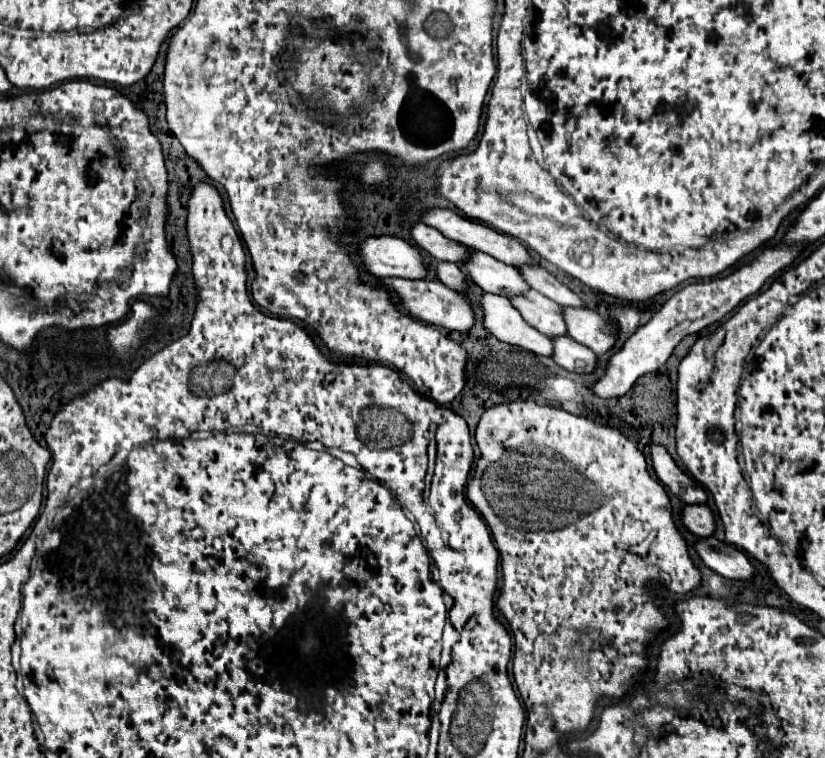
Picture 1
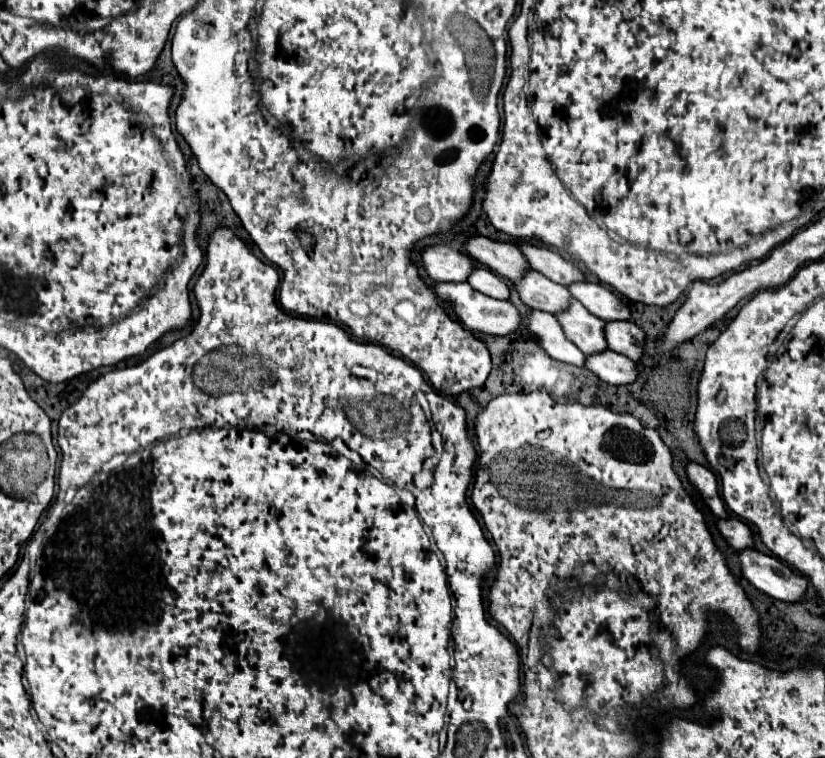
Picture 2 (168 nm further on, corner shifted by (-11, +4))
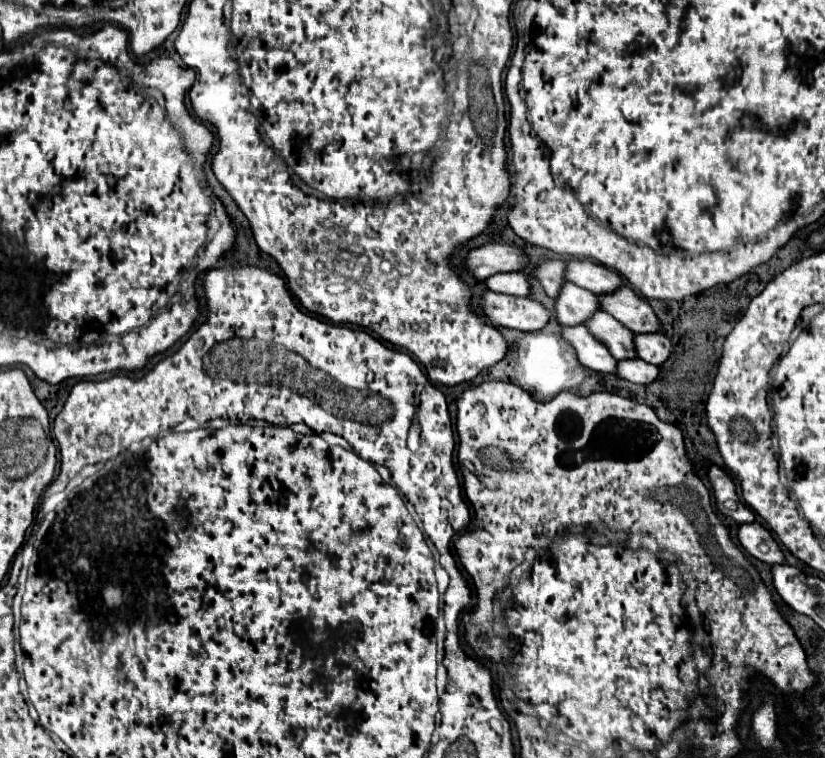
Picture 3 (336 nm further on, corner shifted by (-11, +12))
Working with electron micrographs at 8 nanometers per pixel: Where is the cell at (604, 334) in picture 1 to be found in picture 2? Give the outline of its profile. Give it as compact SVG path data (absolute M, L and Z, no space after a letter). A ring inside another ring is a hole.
M607 322L605 338L613 352L639 362L645 354L645 332L633 322Z

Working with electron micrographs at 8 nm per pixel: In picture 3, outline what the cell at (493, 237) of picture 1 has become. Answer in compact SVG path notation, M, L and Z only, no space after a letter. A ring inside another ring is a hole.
M567 260L565 278L593 294L605 294L617 290L623 284L621 276L605 266L587 266L587 260Z

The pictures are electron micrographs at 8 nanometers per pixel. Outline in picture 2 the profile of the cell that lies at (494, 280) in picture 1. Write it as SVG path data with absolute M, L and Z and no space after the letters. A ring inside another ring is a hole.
M529 270L521 282L515 282L515 290L527 306L535 310L545 310L553 316L565 312L569 308L569 302L573 300L567 286L555 284L535 270Z

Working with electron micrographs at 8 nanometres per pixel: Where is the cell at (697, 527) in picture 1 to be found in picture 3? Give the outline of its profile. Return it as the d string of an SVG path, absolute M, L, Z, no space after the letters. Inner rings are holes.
M751 522L751 524L741 524L737 530L737 538L741 542L741 546L755 556L757 560L765 562L765 564L777 564L783 562L783 554L777 546L777 542L773 540L773 536L759 524L759 522Z

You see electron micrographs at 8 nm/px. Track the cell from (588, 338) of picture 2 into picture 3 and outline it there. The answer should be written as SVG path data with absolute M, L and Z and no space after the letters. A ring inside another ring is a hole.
M603 310L593 312L593 316L585 322L587 330L613 354L613 358L635 358L633 354L633 332L625 330L621 322L611 318L611 314L605 314Z

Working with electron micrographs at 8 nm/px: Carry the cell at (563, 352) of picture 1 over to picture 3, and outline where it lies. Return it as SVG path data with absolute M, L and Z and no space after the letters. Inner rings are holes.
M623 358L617 362L617 376L623 378L623 380L629 380L633 384L649 384L657 378L659 374L659 368L649 364L649 362L643 362L641 358Z

